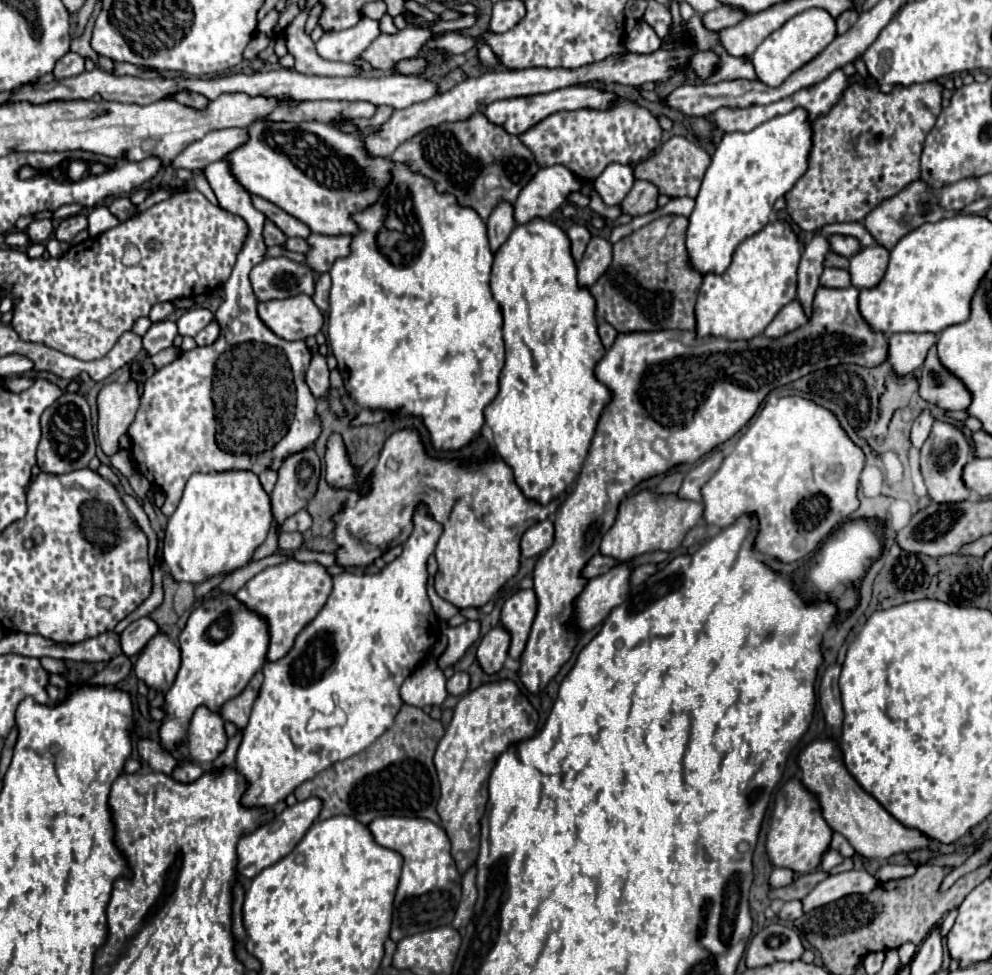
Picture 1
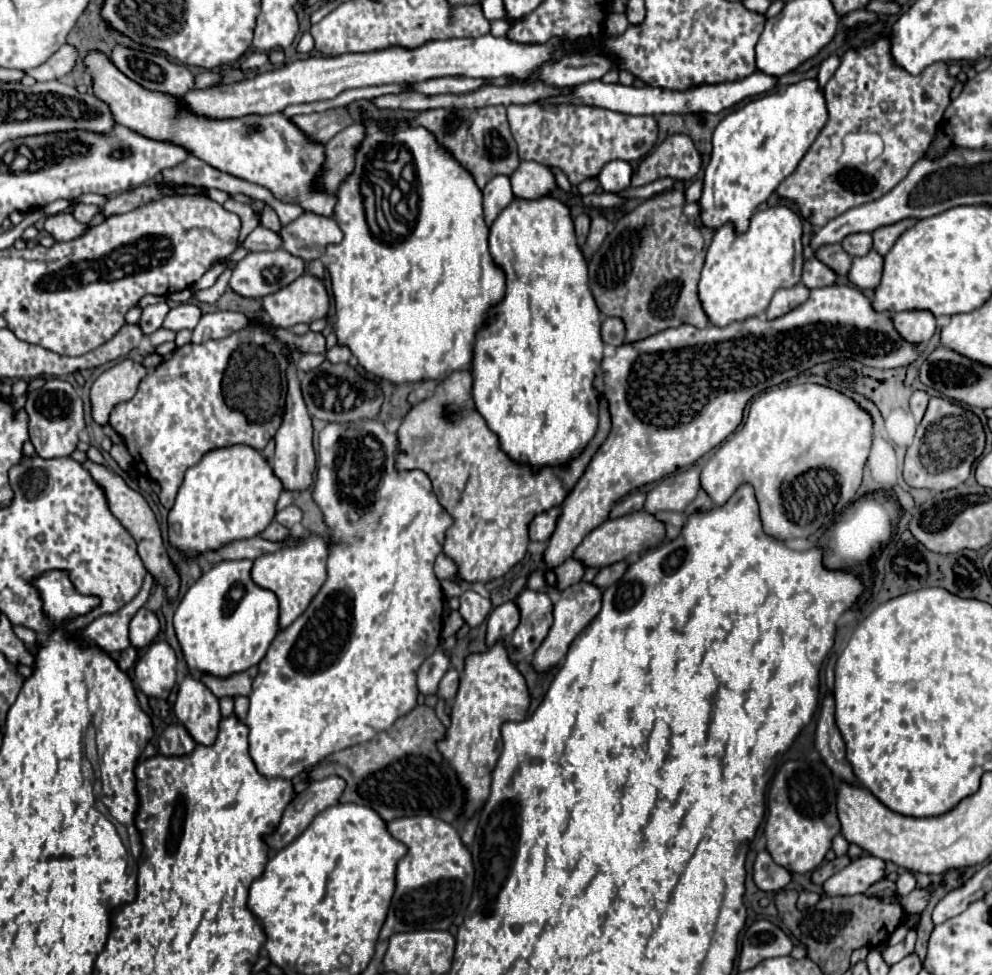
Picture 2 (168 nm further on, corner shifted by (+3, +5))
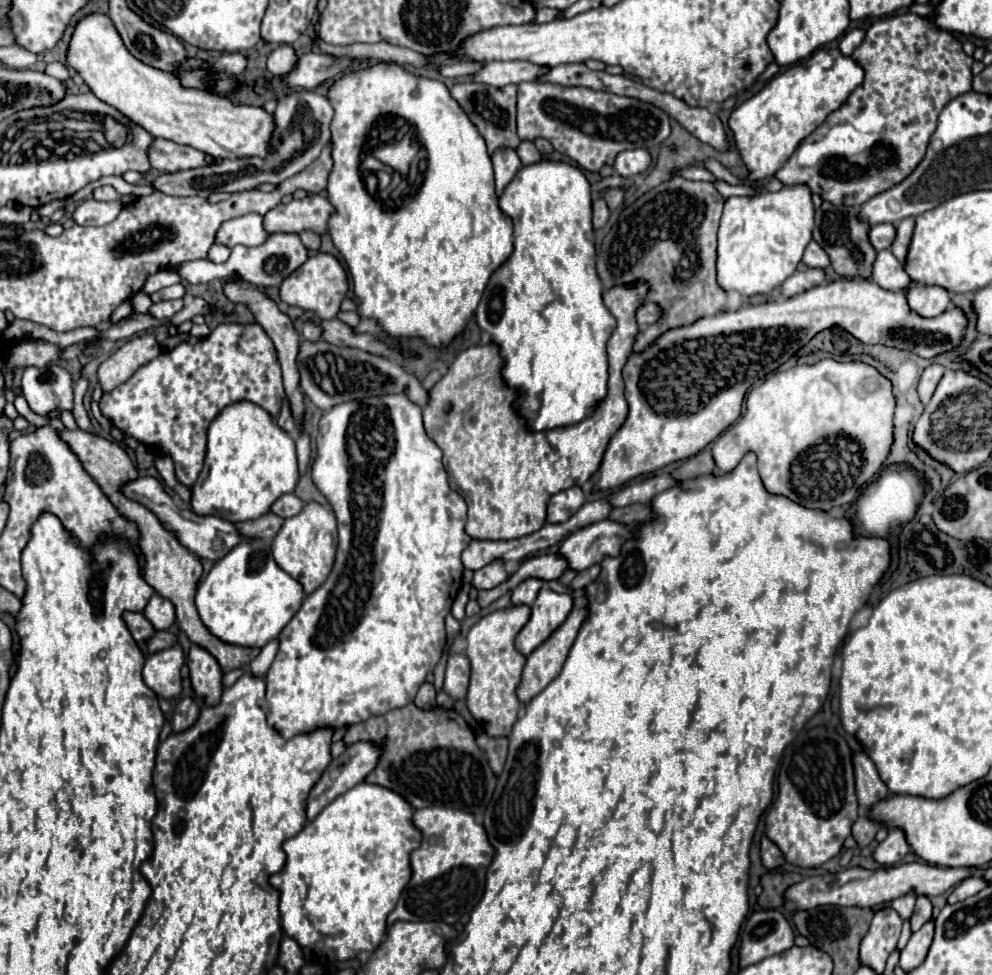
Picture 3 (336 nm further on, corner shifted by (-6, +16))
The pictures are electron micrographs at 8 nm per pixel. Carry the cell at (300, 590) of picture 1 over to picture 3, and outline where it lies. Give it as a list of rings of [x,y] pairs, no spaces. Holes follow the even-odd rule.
[[[308,502],[300,514],[284,520],[280,532],[272,542],[272,554],[276,564],[292,578],[296,578],[304,586],[304,592],[310,594],[328,578],[336,556],[336,546],[338,532],[334,512],[318,502]]]

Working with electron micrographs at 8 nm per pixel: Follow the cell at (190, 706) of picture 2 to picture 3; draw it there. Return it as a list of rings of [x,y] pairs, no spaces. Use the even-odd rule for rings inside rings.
[[[192,644],[186,664],[190,668],[190,680],[192,680],[196,696],[204,698],[206,704],[218,704],[220,694],[222,694],[222,668],[220,668],[220,664],[216,664],[216,658],[210,652],[204,652],[204,648],[200,648],[198,644]]]

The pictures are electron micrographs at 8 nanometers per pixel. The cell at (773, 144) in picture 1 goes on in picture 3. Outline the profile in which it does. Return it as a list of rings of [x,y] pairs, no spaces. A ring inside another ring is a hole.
[[[822,48],[808,60],[774,76],[758,94],[738,106],[732,112],[728,126],[734,134],[742,162],[750,170],[748,180],[758,182],[774,176],[774,172],[794,154],[798,144],[814,132],[830,112],[838,110],[862,80],[864,70],[852,56],[844,56],[838,48]]]

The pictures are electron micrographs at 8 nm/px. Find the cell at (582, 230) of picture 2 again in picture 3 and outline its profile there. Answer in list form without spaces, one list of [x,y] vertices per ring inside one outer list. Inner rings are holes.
[[[598,198],[594,200],[594,228],[602,228],[610,218],[610,210],[606,206],[606,200],[604,198]]]

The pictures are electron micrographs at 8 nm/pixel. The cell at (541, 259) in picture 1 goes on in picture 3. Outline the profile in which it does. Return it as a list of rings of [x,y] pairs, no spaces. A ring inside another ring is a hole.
[[[542,158],[516,172],[500,194],[500,208],[514,220],[514,250],[488,280],[476,308],[478,326],[500,346],[500,354],[506,360],[502,376],[508,386],[522,392],[516,406],[528,420],[530,430],[578,424],[606,396],[606,344],[616,328],[614,316],[604,306],[602,284],[594,266],[596,248],[590,184],[578,166]]]

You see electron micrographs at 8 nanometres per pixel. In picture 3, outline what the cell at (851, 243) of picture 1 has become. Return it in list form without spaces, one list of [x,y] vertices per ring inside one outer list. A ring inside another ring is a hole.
[[[876,224],[870,228],[868,236],[876,250],[886,250],[892,246],[892,240],[896,238],[896,226],[894,224]]]

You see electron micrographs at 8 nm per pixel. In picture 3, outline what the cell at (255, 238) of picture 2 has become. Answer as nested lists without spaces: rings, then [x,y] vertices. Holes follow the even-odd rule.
[[[248,214],[234,220],[226,220],[220,226],[220,232],[216,232],[214,244],[222,244],[228,248],[234,248],[236,244],[244,246],[258,246],[268,238],[268,232],[262,226],[260,214]]]

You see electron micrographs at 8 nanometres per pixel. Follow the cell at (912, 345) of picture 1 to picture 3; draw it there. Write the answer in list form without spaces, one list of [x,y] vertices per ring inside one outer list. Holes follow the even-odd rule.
[[[912,284],[908,288],[908,304],[914,312],[926,318],[934,318],[948,310],[950,306],[950,292],[940,286],[926,286],[926,284]]]

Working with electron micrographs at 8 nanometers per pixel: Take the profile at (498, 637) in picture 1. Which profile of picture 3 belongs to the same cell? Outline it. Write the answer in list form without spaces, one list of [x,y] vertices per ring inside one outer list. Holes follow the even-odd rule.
[[[524,580],[512,590],[512,604],[532,604],[536,600],[538,590],[544,586],[542,580]]]

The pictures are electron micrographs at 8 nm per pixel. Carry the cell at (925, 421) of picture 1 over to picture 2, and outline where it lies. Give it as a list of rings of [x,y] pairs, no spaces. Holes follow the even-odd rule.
[[[915,391],[911,395],[911,413],[915,417],[915,423],[921,423],[925,411],[927,411],[927,403],[929,403],[929,395],[925,391]]]

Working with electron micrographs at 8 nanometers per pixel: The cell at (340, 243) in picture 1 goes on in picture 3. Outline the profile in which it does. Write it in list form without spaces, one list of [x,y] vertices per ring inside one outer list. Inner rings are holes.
[[[308,194],[302,200],[292,200],[288,204],[278,204],[272,212],[264,214],[264,230],[268,234],[274,232],[302,232],[314,230],[322,234],[328,230],[328,218],[334,212],[334,206],[326,196]]]

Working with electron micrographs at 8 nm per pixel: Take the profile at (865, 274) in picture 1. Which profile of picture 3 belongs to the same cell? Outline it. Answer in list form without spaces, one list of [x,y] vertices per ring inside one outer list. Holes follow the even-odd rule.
[[[890,250],[878,252],[872,270],[872,280],[884,290],[892,290],[892,292],[900,292],[900,290],[906,292],[908,286],[912,284],[912,280],[908,280],[908,274],[904,272],[904,266],[896,260],[896,256],[892,256]]]

